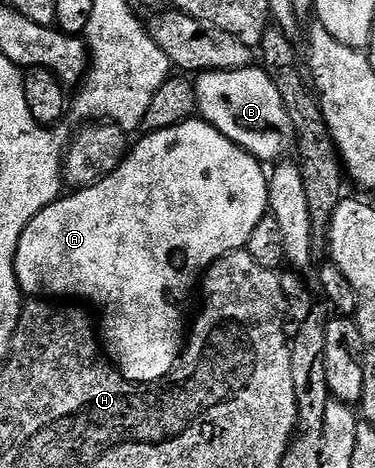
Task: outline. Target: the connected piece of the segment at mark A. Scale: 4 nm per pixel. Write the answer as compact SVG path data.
M193 118L178 126L170 126L166 130L141 135L140 138L137 144L135 141L129 147L128 155L110 175L103 176L99 182L91 184L88 188L61 195L60 199L47 204L28 223L26 230L22 230L22 238L18 242L16 251L16 281L21 293L28 298L71 298L85 305L93 304L100 311L98 328L102 333L102 347L108 359L111 360L112 367L117 368L132 384L154 384L172 373L184 350L186 343L184 303L191 298L195 288L197 291L204 273L215 260L231 252L247 249L250 233L254 230L254 226L258 226L258 222L262 222L262 218L268 212L268 176L265 165L251 152L239 148L230 138L223 136L214 125L208 124L203 118Z

